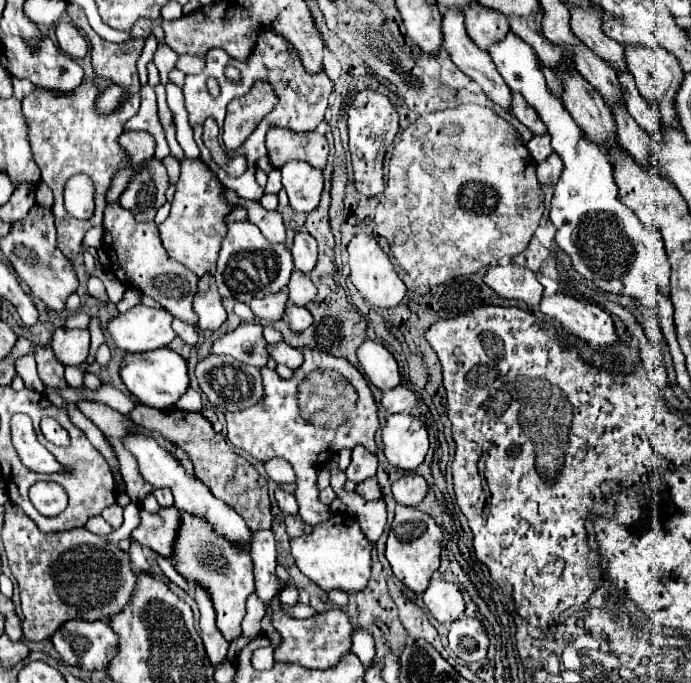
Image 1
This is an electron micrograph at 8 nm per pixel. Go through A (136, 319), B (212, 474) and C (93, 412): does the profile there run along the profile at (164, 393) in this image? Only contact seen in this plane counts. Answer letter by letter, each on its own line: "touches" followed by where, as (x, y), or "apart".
A: touches (146, 352)
B: touches (154, 407)
C: apart

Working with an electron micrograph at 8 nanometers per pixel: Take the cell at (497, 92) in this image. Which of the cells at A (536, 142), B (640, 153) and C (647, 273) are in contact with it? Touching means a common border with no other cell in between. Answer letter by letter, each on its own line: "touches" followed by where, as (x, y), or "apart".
A: apart
B: apart
C: touches (498, 72)

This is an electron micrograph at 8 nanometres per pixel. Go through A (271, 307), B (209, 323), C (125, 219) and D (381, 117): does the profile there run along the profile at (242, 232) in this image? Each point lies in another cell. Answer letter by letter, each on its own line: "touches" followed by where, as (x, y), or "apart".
A: touches (266, 295)
B: touches (217, 286)
C: apart
D: apart

